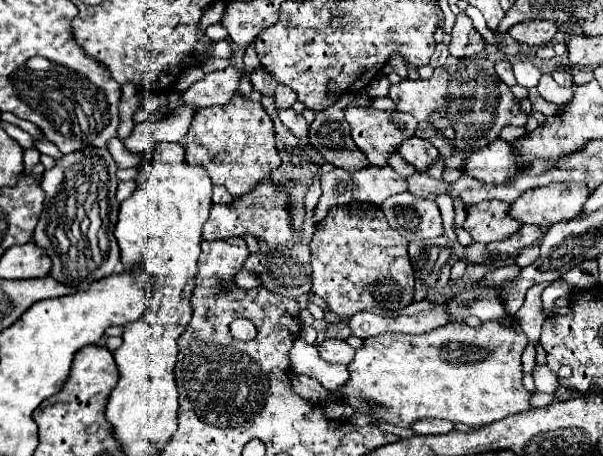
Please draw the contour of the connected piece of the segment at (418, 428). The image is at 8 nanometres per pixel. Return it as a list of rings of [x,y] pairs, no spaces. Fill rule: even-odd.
[[[425,419],[425,421],[417,421],[417,425],[413,425],[413,431],[419,435],[443,435],[455,431],[455,423],[441,419]]]

